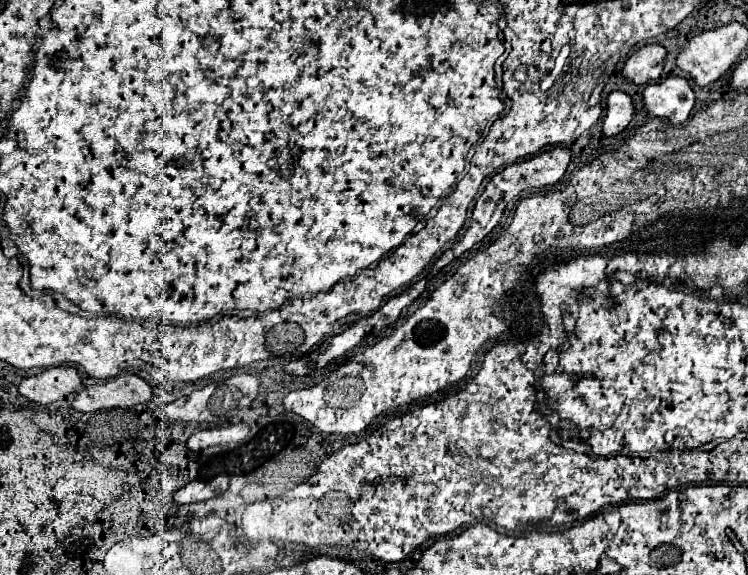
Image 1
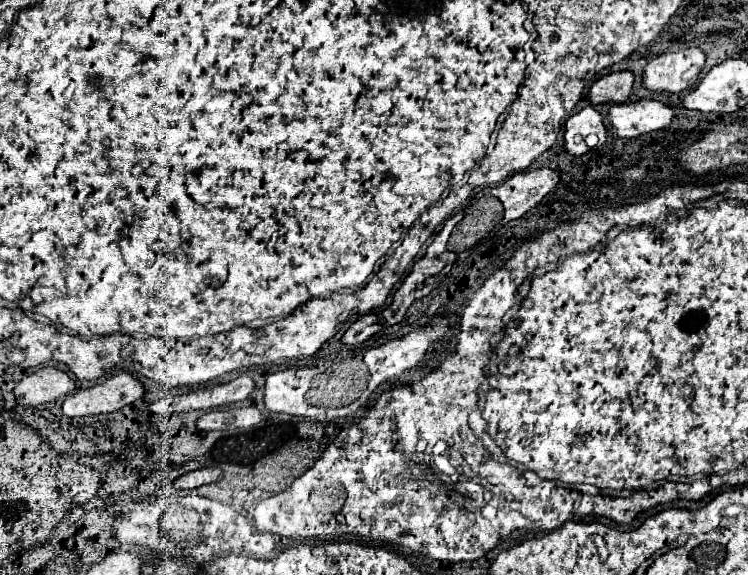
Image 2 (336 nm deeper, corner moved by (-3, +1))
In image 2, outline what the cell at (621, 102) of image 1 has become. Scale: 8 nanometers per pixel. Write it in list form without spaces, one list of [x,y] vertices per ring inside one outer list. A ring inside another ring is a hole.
[[[584,107],[582,111],[574,113],[566,121],[566,133],[564,133],[564,151],[570,155],[584,155],[588,151],[586,137],[594,133],[598,135],[600,143],[606,141],[606,127],[602,123],[602,115],[594,111],[592,107]]]

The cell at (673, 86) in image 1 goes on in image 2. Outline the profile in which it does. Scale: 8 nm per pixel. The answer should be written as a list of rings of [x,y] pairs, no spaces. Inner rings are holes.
[[[640,99],[634,103],[620,103],[608,109],[610,123],[618,137],[636,139],[650,131],[666,129],[674,111],[656,99]]]

